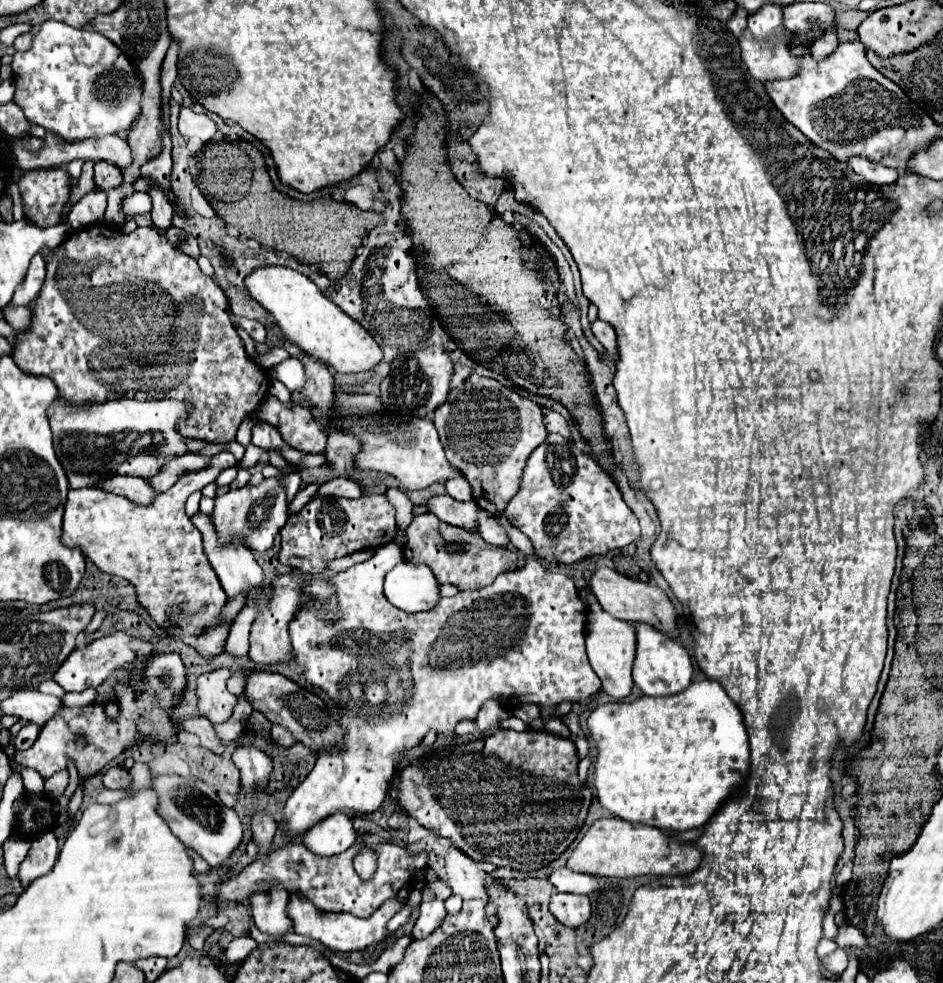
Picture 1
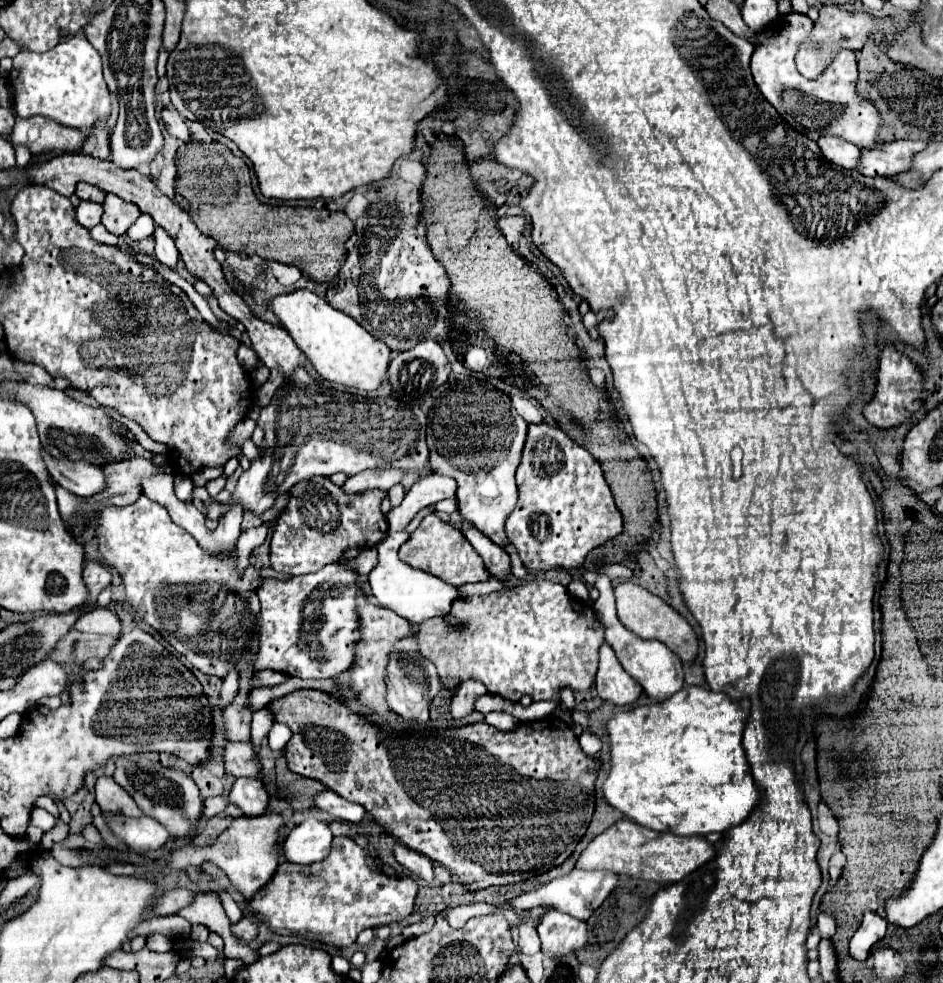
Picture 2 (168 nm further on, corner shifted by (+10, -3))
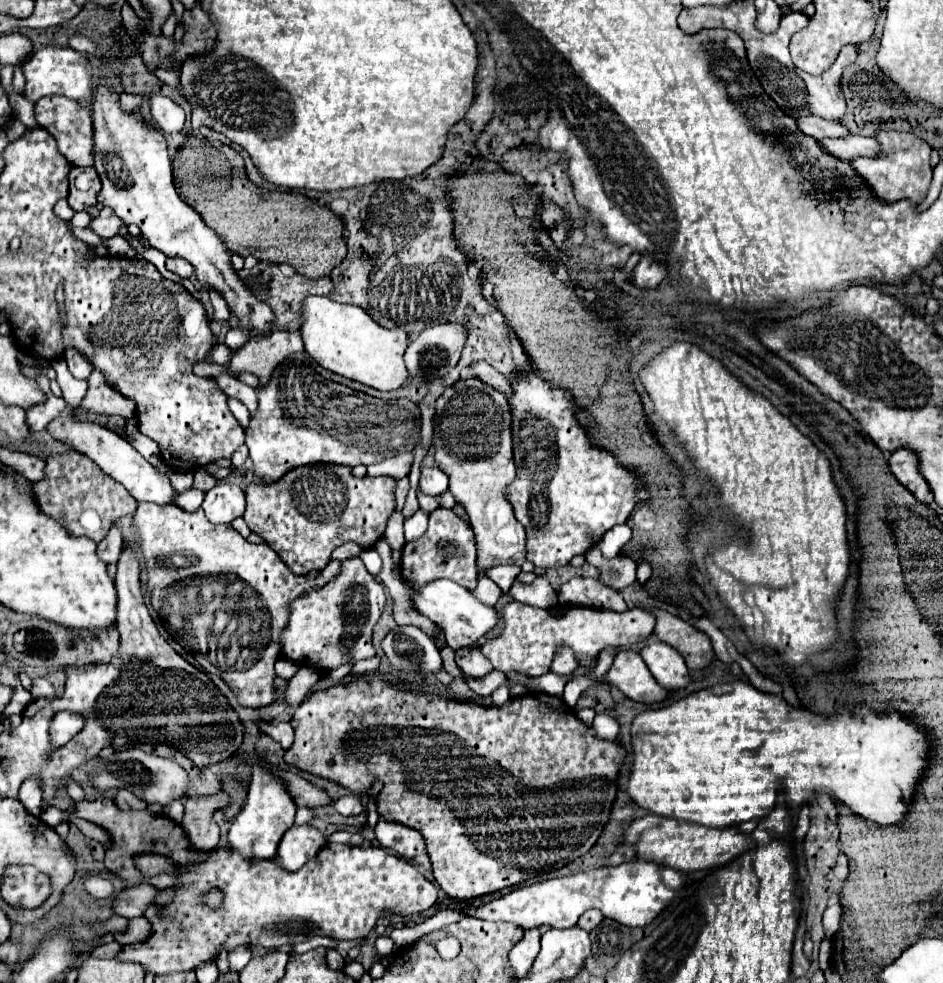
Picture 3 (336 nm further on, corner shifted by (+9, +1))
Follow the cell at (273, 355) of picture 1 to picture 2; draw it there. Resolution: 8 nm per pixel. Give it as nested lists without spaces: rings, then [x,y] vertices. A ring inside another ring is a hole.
[[[244,344],[238,348],[236,358],[238,358],[238,362],[240,362],[248,372],[256,370],[256,366],[258,366],[258,356],[256,356],[256,352],[254,352],[252,348],[246,348]]]

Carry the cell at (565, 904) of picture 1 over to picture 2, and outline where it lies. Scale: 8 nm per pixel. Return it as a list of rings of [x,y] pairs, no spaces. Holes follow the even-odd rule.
[[[550,910],[544,916],[538,934],[542,940],[542,952],[550,958],[562,958],[566,954],[572,954],[584,948],[588,942],[586,924],[558,910]]]

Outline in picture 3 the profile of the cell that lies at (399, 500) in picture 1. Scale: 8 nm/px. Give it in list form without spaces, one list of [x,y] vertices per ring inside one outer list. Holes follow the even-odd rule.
[[[403,478],[397,482],[397,490],[395,490],[395,508],[401,510],[403,504],[405,504],[405,498],[407,498],[407,492],[409,492],[409,478]]]

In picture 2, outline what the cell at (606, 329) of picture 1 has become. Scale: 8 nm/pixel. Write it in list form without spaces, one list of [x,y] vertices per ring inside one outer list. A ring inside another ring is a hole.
[[[586,312],[584,314],[584,326],[586,326],[586,330],[590,332],[590,336],[594,338],[594,340],[598,340],[600,338],[600,334],[598,334],[598,324],[602,322],[602,318],[606,318],[606,312],[602,314],[602,312]]]

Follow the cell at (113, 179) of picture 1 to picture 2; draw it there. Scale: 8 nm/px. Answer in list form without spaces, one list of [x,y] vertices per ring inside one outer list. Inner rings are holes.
[[[78,184],[76,186],[76,196],[80,200],[88,200],[88,202],[104,202],[106,194],[98,188],[98,186],[92,186],[92,184]]]

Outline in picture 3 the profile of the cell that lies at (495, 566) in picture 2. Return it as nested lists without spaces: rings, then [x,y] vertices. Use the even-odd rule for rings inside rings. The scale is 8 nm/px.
[[[493,566],[493,568],[487,568],[485,576],[491,578],[503,592],[507,592],[519,572],[521,572],[521,568],[517,568],[517,566]]]

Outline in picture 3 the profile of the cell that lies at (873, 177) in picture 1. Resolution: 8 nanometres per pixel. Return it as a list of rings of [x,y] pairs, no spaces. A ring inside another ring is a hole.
[[[807,116],[803,120],[797,120],[797,126],[817,138],[817,140],[823,140],[823,138],[835,138],[835,136],[847,136],[847,128],[843,128],[843,124],[839,122],[829,122],[829,120],[823,120],[823,118],[815,118],[815,116]]]

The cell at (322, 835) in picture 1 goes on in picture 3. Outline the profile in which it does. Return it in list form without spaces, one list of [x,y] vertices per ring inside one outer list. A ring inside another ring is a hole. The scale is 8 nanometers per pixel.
[[[293,826],[279,844],[277,850],[277,858],[279,864],[289,870],[295,872],[299,870],[307,860],[311,860],[323,846],[327,844],[325,834],[315,828],[315,826]]]

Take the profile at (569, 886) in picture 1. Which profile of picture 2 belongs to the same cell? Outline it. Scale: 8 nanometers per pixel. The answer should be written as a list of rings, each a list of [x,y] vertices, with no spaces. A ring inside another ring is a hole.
[[[572,870],[570,874],[560,876],[560,878],[552,880],[552,882],[548,882],[548,884],[540,886],[538,890],[524,892],[524,894],[516,896],[510,901],[510,905],[516,910],[530,910],[530,908],[534,908],[538,904],[554,906],[560,912],[566,912],[566,914],[574,916],[576,920],[586,922],[592,916],[592,912],[596,912],[602,906],[602,902],[612,894],[612,890],[618,886],[618,880],[620,880],[620,876],[616,872],[608,872],[608,870],[596,870],[596,872],[594,870],[592,872],[588,872],[588,870]]]

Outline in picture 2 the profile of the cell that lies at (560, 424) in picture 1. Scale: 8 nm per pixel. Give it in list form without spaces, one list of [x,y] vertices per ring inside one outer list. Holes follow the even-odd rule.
[[[510,394],[510,400],[512,400],[514,408],[520,412],[520,416],[522,416],[528,424],[536,424],[538,420],[542,420],[540,410],[538,410],[530,400],[526,400],[526,398],[522,398],[522,396],[512,396],[512,394]]]

